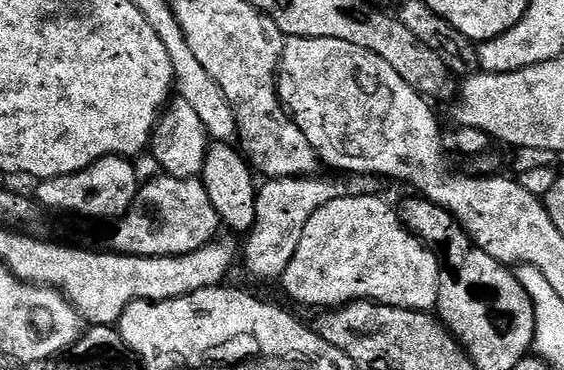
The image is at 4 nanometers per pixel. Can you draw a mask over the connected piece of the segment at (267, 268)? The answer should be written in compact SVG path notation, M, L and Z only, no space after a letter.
M331 174L299 175L296 179L270 179L256 192L256 220L252 230L247 232L245 243L242 243L242 267L256 279L268 283L271 279L283 280L290 261L294 261L294 253L298 241L302 237L302 229L306 229L306 221L322 209L322 205L330 205L330 201L338 201L346 197L362 197L363 195L380 195L381 180L375 175L350 175L333 177Z

